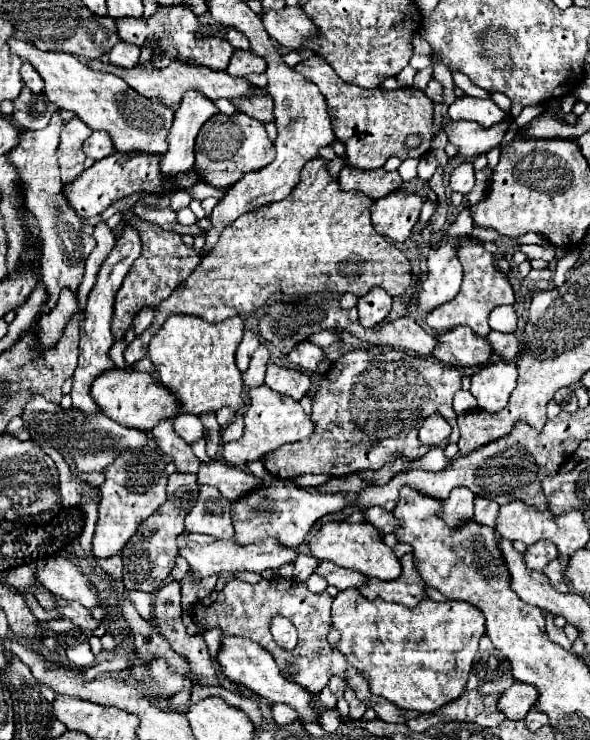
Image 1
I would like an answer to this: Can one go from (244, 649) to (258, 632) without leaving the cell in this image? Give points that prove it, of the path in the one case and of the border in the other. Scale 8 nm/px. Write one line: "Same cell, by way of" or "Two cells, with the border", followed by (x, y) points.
Two cells, with the border (222, 637), (248, 638), (260, 644), (271, 654), (279, 667), (280, 673), (287, 680), (300, 684), (312, 693)

